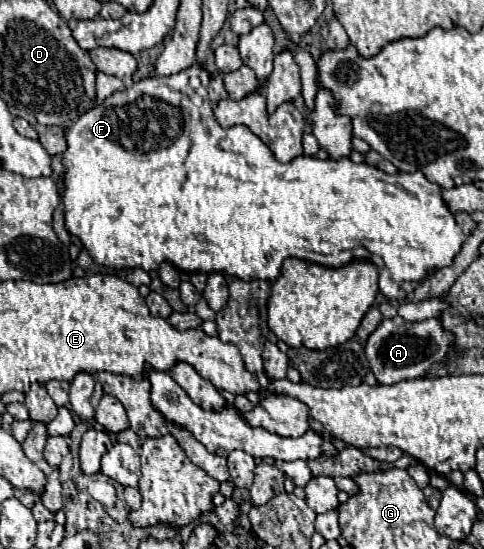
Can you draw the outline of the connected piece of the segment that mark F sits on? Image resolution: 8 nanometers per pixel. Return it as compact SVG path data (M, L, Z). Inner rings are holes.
M193 64L191 68L173 74L173 76L151 76L143 78L129 88L111 94L105 102L87 110L71 128L65 130L67 150L63 152L63 218L65 228L77 236L83 246L87 248L89 256L107 268L141 268L145 272L157 270L161 262L171 262L179 270L185 272L225 272L229 276L237 276L241 280L267 280L273 282L279 276L281 264L285 258L295 256L307 262L315 262L327 268L341 268L347 266L351 260L371 260L379 268L379 292L389 300L401 300L407 296L407 284L417 286L421 284L431 272L451 266L455 254L461 250L465 242L465 234L461 226L455 222L455 216L447 208L445 200L441 198L441 186L431 184L421 172L407 174L385 174L369 164L355 164L349 158L341 160L317 160L313 156L299 156L287 164L275 160L273 152L247 128L247 126L233 126L223 130L211 110L205 82L209 82L209 74L199 66Z

